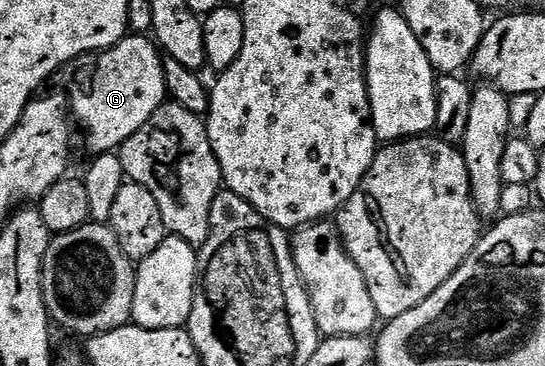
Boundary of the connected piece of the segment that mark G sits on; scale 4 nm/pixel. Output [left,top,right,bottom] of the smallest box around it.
[57,33,167,152]

